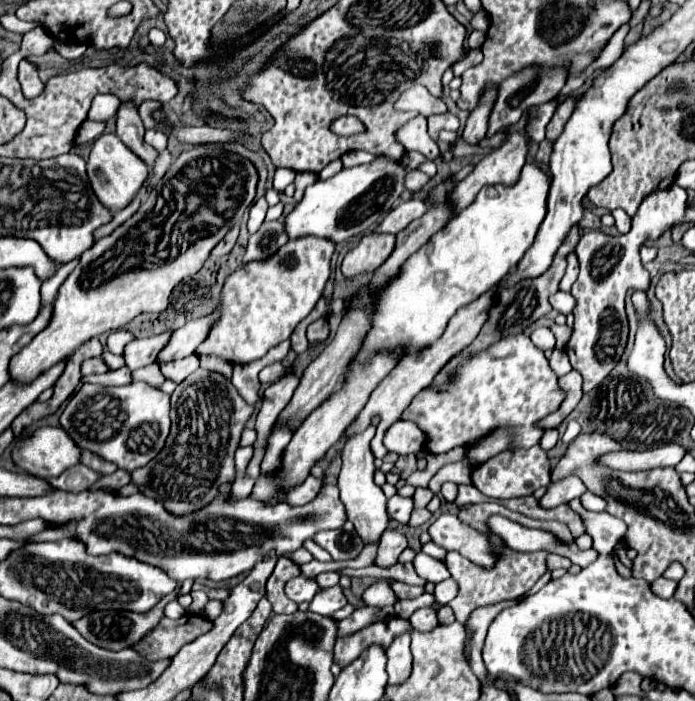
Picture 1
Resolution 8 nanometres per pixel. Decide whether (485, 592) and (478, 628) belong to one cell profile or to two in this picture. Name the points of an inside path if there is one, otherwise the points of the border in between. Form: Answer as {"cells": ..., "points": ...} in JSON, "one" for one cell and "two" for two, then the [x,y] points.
{"cells":"two","points":[[466,627],[469,622],[470,615],[476,609],[489,607],[495,604],[501,604],[501,602],[504,601],[520,599]]}

